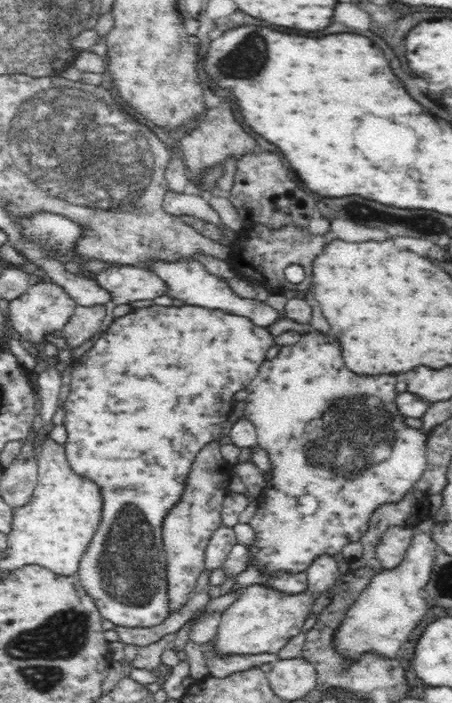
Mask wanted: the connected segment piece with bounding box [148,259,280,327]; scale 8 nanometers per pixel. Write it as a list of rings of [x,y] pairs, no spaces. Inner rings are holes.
[[[198,259],[190,262],[156,262],[153,266],[148,266],[148,270],[155,272],[163,279],[164,284],[168,285],[170,289],[168,296],[180,299],[187,305],[201,306],[210,310],[220,310],[236,316],[244,316],[261,327],[268,327],[280,320],[280,313],[275,308],[268,306],[264,301],[238,297],[230,289],[226,280],[208,273]]]

